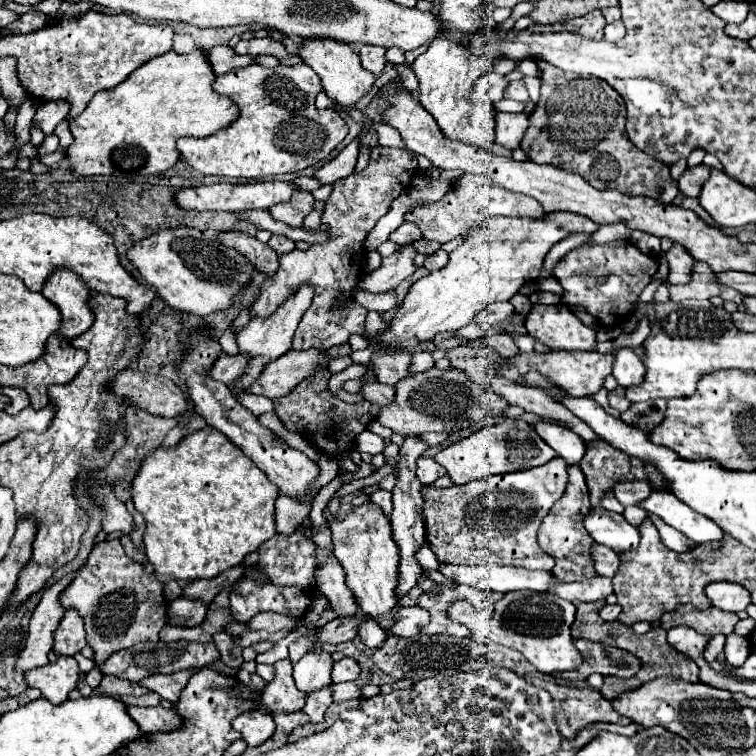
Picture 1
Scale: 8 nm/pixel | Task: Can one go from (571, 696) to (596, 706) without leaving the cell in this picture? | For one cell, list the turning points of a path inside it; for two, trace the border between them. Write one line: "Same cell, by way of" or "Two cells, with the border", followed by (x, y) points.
Same cell, by way of (586, 696)

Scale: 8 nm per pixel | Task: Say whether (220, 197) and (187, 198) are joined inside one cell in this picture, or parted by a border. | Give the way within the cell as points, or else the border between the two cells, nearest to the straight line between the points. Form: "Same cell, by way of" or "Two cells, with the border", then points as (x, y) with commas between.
Same cell, by way of (204, 200)

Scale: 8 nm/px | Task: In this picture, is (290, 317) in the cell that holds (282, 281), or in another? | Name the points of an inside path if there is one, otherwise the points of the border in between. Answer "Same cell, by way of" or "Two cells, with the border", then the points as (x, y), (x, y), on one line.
Two cells, with the border (262, 318), (268, 319), (281, 305), (285, 304), (285, 301), (290, 296), (297, 294), (297, 291), (303, 285), (310, 285), (310, 288), (312, 288)

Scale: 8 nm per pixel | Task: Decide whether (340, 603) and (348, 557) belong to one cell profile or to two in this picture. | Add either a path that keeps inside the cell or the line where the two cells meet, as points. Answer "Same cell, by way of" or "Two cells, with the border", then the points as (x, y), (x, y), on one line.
Two cells, with the border (331, 551), (332, 556), (337, 558), (337, 561), (344, 569), (347, 587), (349, 587), (350, 592), (353, 592), (354, 600), (357, 602), (361, 615)

